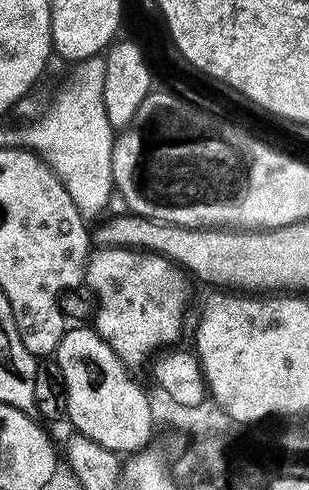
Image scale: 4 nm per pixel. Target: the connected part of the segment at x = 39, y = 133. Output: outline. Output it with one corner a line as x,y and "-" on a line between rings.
84,59
80,67
83,68
72,77
71,83
65,84
63,92
52,101
51,108
39,120
36,118
30,124
32,127
29,147
43,156
43,160
51,167
56,177
63,182
79,212
85,217
91,217
106,209
111,195
113,199
113,128
109,125
109,117
105,117
103,59

